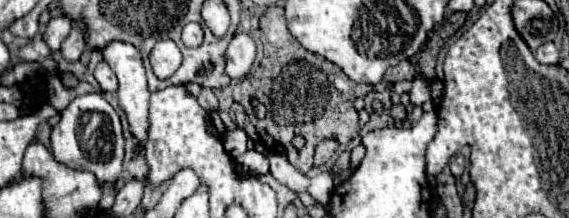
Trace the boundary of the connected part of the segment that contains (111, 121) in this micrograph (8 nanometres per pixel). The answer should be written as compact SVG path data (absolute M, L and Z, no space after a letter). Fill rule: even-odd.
M92 92L78 96L62 110L60 122L52 128L52 154L54 160L74 168L92 172L98 182L116 184L122 178L122 160L124 160L124 136L118 112L104 100L102 94Z

